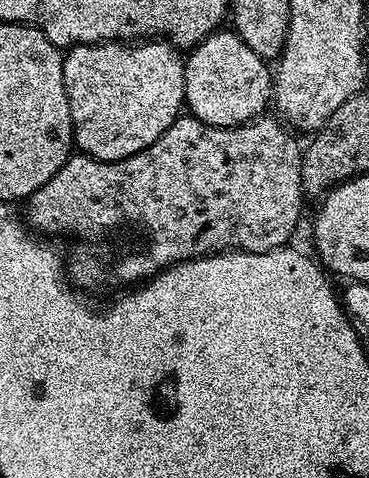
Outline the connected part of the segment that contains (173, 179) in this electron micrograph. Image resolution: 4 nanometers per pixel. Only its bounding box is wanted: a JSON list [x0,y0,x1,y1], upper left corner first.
[26,116,306,288]

